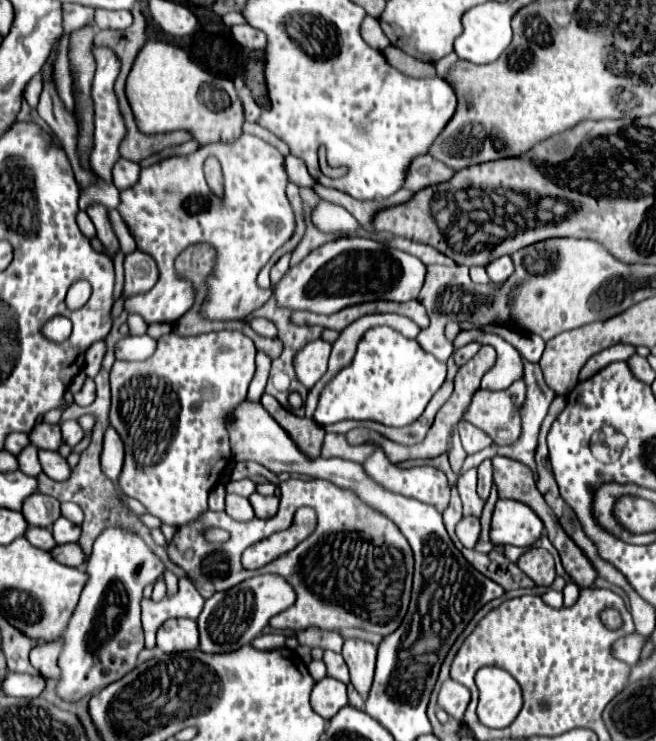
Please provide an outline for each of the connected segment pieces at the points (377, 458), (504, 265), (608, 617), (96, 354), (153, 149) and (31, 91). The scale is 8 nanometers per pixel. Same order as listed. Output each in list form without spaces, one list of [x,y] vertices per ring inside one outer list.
[[[376,447],[376,453],[364,463],[366,473],[380,481],[386,489],[392,489],[394,493],[420,499],[422,503],[430,503],[438,511],[444,511],[448,507],[450,499],[450,485],[446,475],[436,467],[412,467],[412,469],[400,469],[392,465],[380,447]]]
[[[500,257],[498,261],[492,261],[492,265],[486,265],[488,275],[492,275],[494,283],[504,283],[514,273],[514,263],[510,257]]]
[[[604,609],[604,611],[600,613],[600,619],[602,619],[602,623],[604,623],[608,629],[620,629],[620,627],[622,627],[622,617],[620,617],[620,613],[614,611],[614,609]]]
[[[96,341],[88,347],[88,353],[86,353],[86,375],[90,379],[94,379],[100,371],[100,365],[102,365],[102,359],[106,355],[106,343],[104,341]]]
[[[130,129],[128,137],[120,145],[120,155],[130,161],[142,161],[166,147],[182,145],[190,141],[188,133],[166,133],[166,135],[142,135],[138,129]]]
[[[37,74],[30,79],[30,83],[28,83],[26,89],[24,89],[24,99],[28,101],[28,105],[30,105],[32,109],[36,109],[36,105],[38,105],[38,97],[40,97],[40,93],[42,93],[44,87],[42,81],[42,75]]]

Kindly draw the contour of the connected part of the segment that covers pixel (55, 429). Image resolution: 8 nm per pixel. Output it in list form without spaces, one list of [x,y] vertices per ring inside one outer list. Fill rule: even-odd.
[[[44,423],[34,427],[34,431],[30,433],[30,441],[38,449],[50,449],[50,451],[58,451],[60,445],[64,443],[62,433],[60,433],[60,425],[44,425]]]

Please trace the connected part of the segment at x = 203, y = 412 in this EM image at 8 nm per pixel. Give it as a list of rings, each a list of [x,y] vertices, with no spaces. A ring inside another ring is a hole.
[[[218,331],[218,333],[202,333],[196,337],[182,337],[176,333],[162,335],[158,339],[158,349],[152,357],[144,361],[116,361],[112,371],[110,371],[110,385],[112,385],[112,407],[110,407],[110,425],[120,433],[124,445],[126,445],[126,459],[124,459],[124,469],[118,479],[120,491],[132,499],[138,499],[150,515],[162,519],[164,525],[174,525],[174,527],[184,527],[188,523],[198,521],[206,511],[208,511],[208,493],[212,491],[214,485],[220,483],[228,461],[232,461],[232,449],[228,441],[228,419],[230,413],[246,401],[246,391],[256,373],[256,347],[254,343],[240,331]]]

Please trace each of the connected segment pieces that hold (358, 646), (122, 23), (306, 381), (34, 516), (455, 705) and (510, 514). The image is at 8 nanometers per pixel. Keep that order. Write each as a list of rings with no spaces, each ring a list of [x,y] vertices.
[[[360,639],[344,641],[342,657],[350,667],[350,679],[362,699],[368,697],[374,681],[374,667],[376,667],[376,645]]]
[[[96,9],[94,23],[98,29],[128,29],[132,25],[132,13],[124,11],[104,11]]]
[[[314,339],[306,343],[292,359],[294,371],[298,381],[310,389],[328,369],[328,357],[330,357],[330,343],[322,339]]]
[[[34,493],[24,501],[22,509],[24,517],[28,517],[28,525],[32,527],[52,527],[52,523],[60,517],[60,503],[54,497]]]
[[[454,679],[444,681],[444,685],[440,689],[440,695],[438,695],[438,705],[444,711],[448,711],[454,719],[462,721],[464,709],[468,707],[468,701],[470,701],[470,689],[468,687],[460,685]]]
[[[498,499],[492,515],[492,543],[530,547],[542,535],[540,517],[524,503],[514,499]]]

